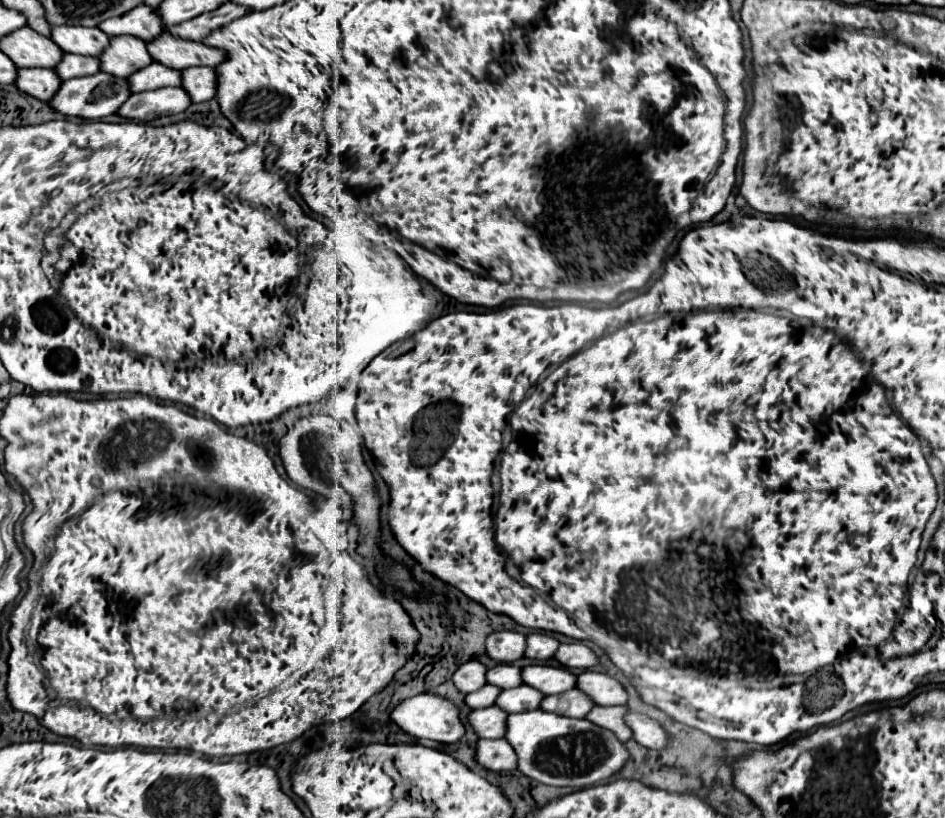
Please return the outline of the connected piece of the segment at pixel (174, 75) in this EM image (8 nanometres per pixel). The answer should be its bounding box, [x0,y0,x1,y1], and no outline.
[129,62,181,92]

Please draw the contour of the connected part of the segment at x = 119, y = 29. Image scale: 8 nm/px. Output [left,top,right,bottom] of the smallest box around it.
[99,4,163,42]

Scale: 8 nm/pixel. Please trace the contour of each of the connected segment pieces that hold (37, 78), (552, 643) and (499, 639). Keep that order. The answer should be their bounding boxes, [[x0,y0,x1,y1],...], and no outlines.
[[15,68,61,100],[525,632,559,660],[485,630,525,662]]

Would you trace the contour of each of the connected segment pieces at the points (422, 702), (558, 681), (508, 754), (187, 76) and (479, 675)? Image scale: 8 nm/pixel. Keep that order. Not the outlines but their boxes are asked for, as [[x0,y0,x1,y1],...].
[[391,694,465,744],[523,664,577,696],[477,740,515,770],[183,66,217,102],[453,660,487,694]]

